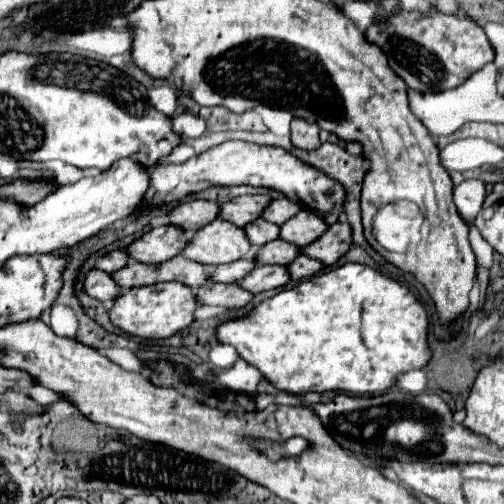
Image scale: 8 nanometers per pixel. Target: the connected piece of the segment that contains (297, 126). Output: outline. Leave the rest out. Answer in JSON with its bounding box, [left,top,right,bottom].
[291,118,321,150]

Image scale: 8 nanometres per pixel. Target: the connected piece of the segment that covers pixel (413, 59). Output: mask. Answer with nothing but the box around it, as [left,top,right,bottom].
[365,8,495,92]

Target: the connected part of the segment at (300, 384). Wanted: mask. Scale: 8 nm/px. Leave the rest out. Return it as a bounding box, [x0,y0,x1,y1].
[217,264,433,396]

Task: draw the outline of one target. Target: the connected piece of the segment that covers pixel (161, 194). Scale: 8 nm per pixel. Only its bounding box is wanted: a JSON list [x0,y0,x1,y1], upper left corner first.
[147,142,345,216]

